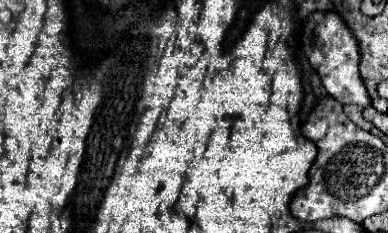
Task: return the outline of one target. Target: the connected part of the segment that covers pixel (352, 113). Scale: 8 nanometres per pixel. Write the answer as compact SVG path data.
M344 106L344 114L358 126L358 128L362 128L362 130L372 130L372 124L368 122L368 120L364 120L364 116L362 116L362 108L358 108L358 106Z

